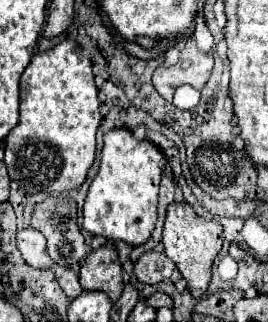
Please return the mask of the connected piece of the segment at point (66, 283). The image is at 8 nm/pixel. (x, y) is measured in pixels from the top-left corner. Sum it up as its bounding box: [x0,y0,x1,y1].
[54,265,82,299]

